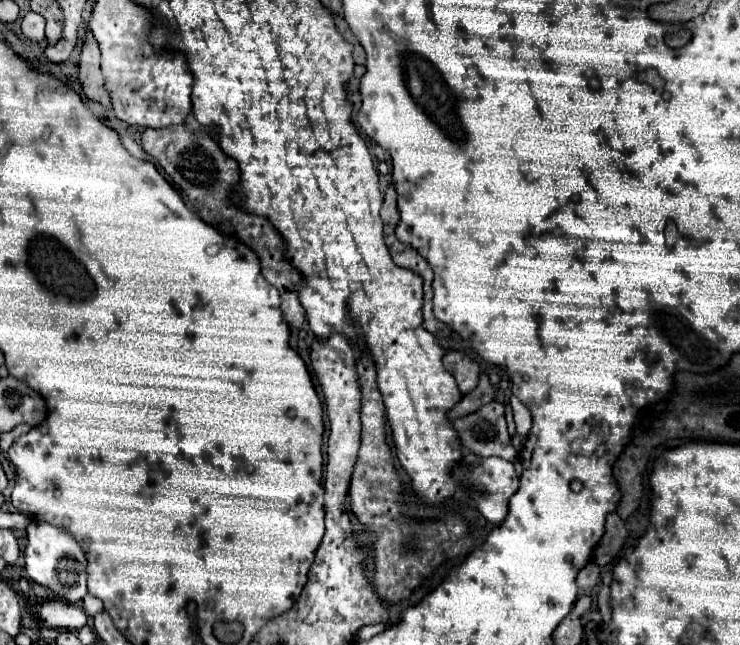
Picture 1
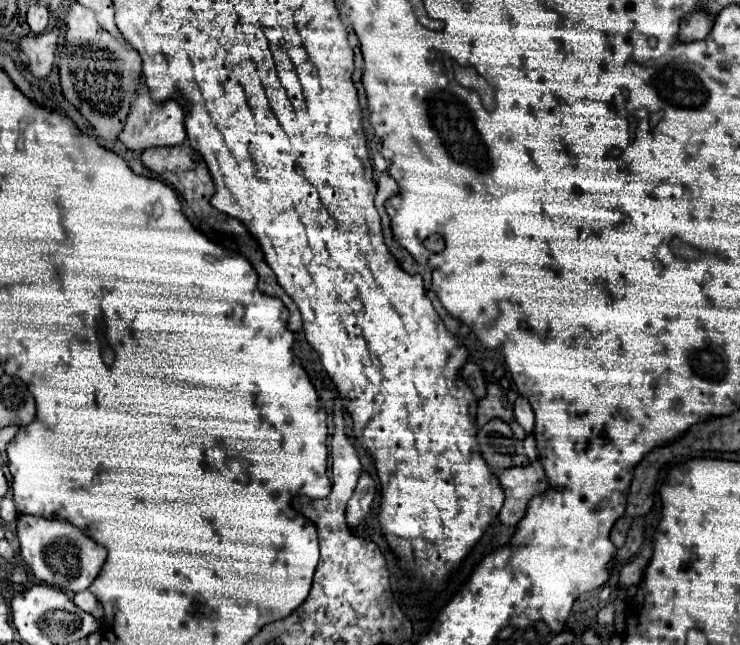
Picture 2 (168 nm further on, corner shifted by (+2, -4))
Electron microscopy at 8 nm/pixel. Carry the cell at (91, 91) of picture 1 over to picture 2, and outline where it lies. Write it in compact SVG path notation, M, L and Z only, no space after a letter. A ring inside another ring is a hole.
M72 2L68 6L68 12L62 16L62 22L66 24L66 44L58 52L58 68L60 68L60 86L62 94L70 104L74 104L80 114L90 122L96 136L114 142L118 138L118 132L122 132L126 116L132 108L132 100L136 100L136 86L142 80L142 58L140 54L128 44L116 40L112 34L108 34L96 20L96 14L90 8L80 6L78 2Z

